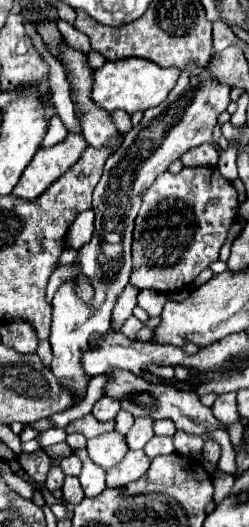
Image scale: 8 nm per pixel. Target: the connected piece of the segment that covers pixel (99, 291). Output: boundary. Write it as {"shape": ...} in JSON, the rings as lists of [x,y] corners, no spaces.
{"shape":[[[190,64],[186,68],[168,98],[144,112],[144,118],[138,126],[134,126],[128,134],[124,134],[124,144],[106,160],[104,174],[94,188],[94,236],[92,242],[80,248],[78,262],[82,264],[82,274],[86,274],[94,284],[94,300],[92,304],[84,304],[74,294],[74,278],[68,280],[52,300],[52,334],[50,346],[54,352],[54,360],[50,370],[56,380],[70,388],[74,396],[84,398],[90,376],[82,372],[82,352],[88,346],[88,338],[92,332],[106,332],[110,328],[112,308],[116,296],[124,290],[130,278],[132,262],[130,262],[130,246],[132,246],[132,230],[134,218],[138,214],[144,192],[152,186],[158,174],[162,174],[174,160],[180,158],[186,150],[200,146],[204,142],[216,146],[212,132],[218,124],[218,116],[230,104],[230,86],[218,84],[206,68],[198,68],[198,64]]]}

